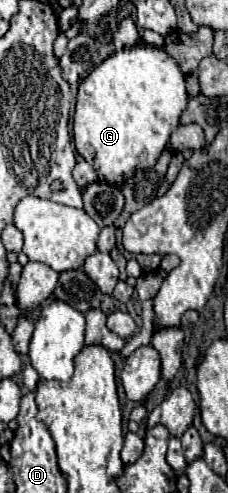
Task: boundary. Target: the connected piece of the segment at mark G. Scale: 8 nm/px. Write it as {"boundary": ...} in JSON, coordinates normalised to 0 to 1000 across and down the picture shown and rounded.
{"boundary":[[[649,89],[553,93],[544,101],[474,114],[430,130],[351,170],[333,195],[325,227],[325,292],[342,312],[421,341],[474,373],[535,373],[605,341],[667,341],[746,284],[754,264],[781,256],[781,239],[825,211],[807,150],[789,146],[781,126],[737,114],[711,97],[667,97]]]}

